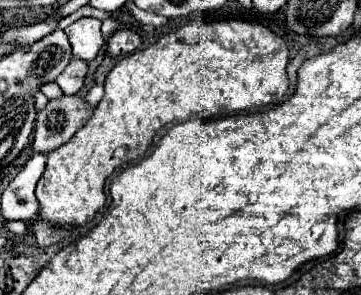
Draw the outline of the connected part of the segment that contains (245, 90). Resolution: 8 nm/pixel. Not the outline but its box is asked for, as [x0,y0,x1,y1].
[37,18,289,226]

